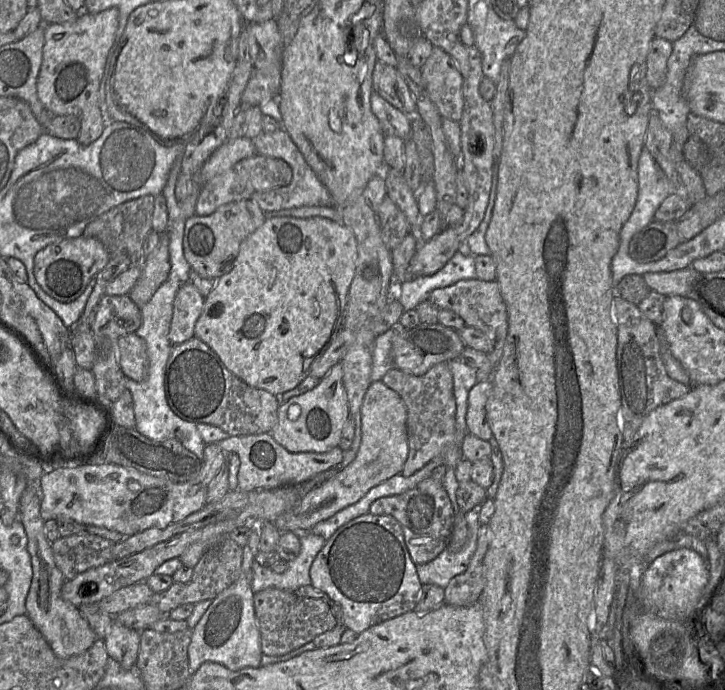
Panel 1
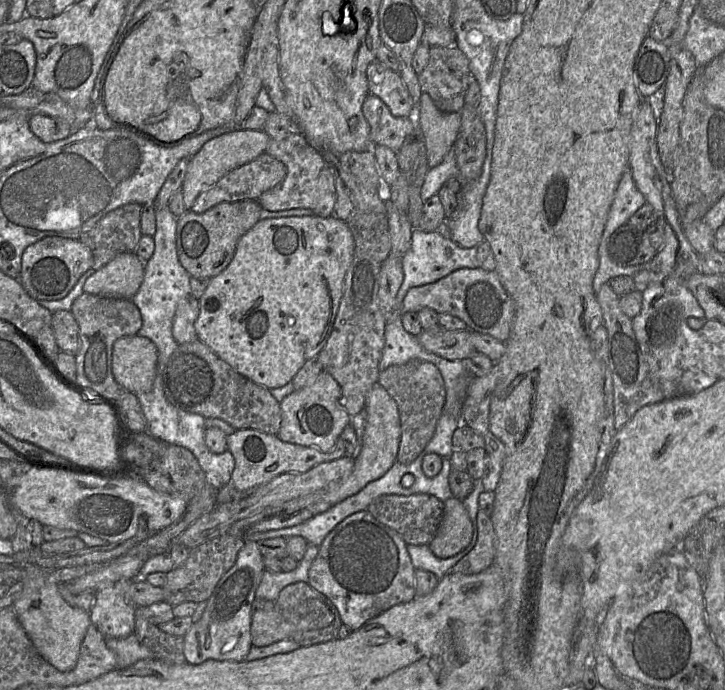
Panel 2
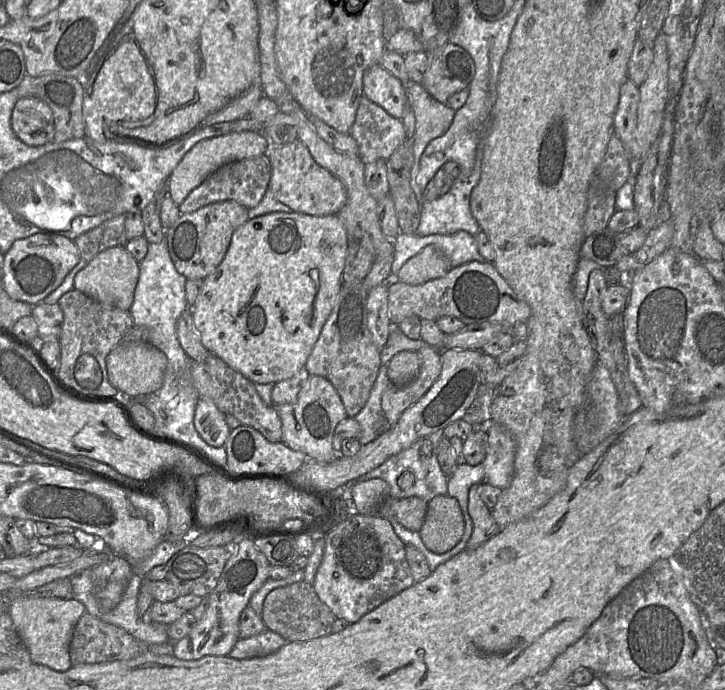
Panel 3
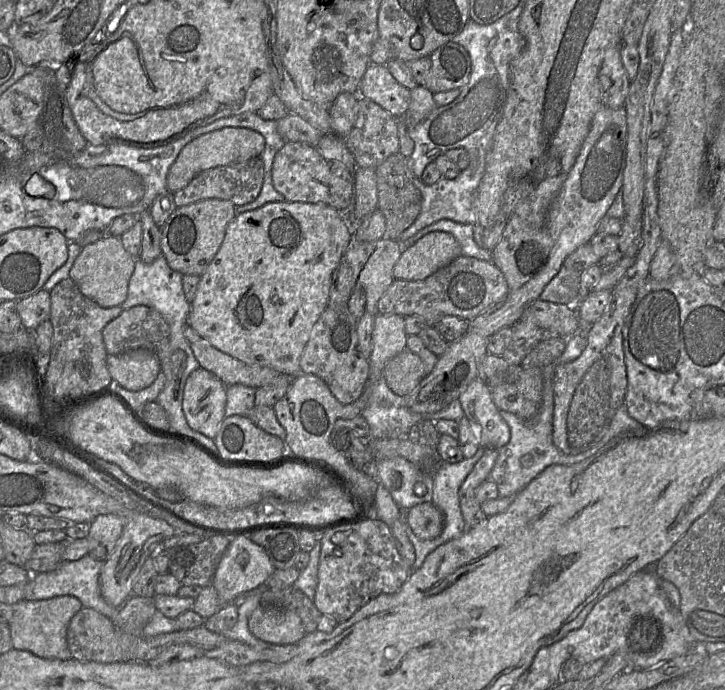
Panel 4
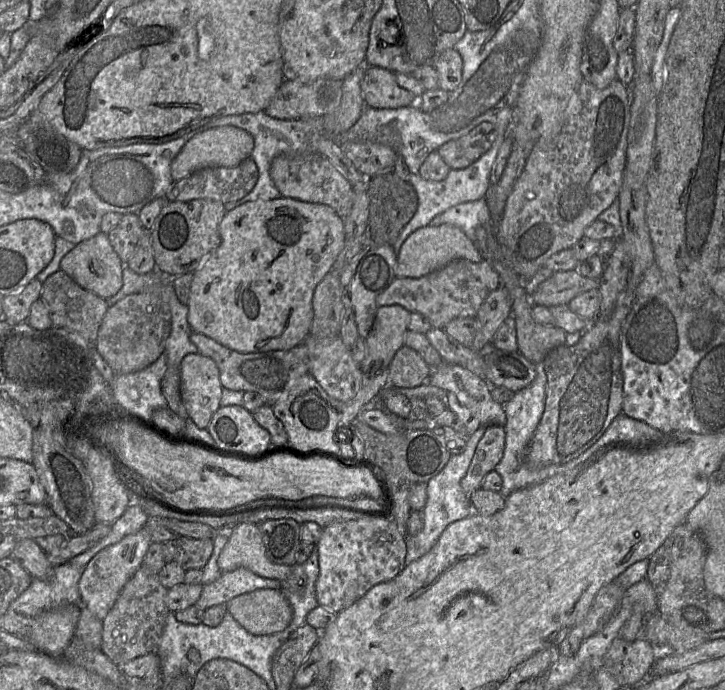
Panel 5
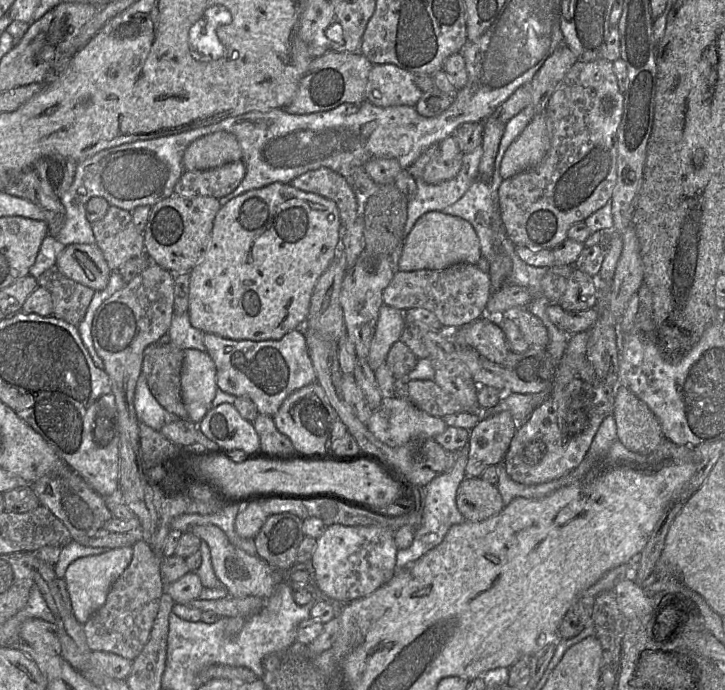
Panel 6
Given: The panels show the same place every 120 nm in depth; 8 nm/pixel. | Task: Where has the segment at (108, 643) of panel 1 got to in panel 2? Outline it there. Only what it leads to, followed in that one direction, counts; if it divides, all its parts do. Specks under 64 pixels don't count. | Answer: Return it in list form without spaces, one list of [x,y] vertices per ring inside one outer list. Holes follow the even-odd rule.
[[[119,580],[114,583],[104,583],[95,592],[95,603],[89,612],[93,625],[105,636],[111,638],[125,638],[135,631],[135,609],[130,600],[130,586],[133,580]]]

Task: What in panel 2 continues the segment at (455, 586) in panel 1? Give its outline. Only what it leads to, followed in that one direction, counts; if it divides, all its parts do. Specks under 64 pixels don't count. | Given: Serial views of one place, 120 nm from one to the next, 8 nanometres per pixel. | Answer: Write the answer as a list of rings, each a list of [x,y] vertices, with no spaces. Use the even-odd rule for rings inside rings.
[[[478,510],[477,540],[473,549],[451,569],[462,574],[477,574],[493,564],[495,555],[495,531],[489,515]]]

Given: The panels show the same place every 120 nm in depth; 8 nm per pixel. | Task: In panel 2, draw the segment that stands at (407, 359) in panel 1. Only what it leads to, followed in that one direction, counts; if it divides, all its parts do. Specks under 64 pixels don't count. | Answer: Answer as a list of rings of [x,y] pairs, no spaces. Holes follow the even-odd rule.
[[[438,326],[422,330],[417,336],[419,343],[428,352],[448,360],[464,360],[474,353],[470,329],[455,331]]]

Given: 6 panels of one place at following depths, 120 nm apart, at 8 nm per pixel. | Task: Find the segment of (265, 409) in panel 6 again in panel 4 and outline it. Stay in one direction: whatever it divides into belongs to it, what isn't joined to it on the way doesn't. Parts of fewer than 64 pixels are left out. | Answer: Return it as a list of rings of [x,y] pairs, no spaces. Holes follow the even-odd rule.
[[[188,324],[184,336],[199,366],[214,374],[226,386],[241,384],[257,389],[278,382],[279,378],[289,377],[270,367],[249,365],[221,352]]]

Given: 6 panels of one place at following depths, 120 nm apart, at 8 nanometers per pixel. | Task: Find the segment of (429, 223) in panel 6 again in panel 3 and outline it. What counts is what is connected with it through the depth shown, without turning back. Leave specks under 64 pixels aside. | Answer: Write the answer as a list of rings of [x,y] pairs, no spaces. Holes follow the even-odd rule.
[[[432,245],[424,247],[400,268],[396,280],[406,284],[421,284],[444,276],[451,269],[444,254]]]

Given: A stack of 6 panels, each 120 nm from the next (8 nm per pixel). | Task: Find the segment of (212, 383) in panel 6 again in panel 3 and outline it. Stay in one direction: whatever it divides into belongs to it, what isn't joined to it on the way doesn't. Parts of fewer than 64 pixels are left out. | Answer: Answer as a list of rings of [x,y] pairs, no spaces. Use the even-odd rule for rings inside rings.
[[[198,399],[193,422],[195,429],[207,444],[213,447],[224,447],[230,429],[225,415],[210,399]]]

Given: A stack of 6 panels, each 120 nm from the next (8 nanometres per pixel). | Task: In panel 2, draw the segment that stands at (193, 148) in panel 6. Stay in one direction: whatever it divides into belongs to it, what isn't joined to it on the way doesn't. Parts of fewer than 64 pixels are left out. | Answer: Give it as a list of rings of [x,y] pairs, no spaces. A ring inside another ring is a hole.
[[[236,126],[206,142],[203,147],[190,158],[185,179],[181,186],[186,210],[191,210],[196,198],[203,191],[213,187],[230,171],[266,153],[269,141],[270,137],[264,130],[249,130],[243,126]]]

